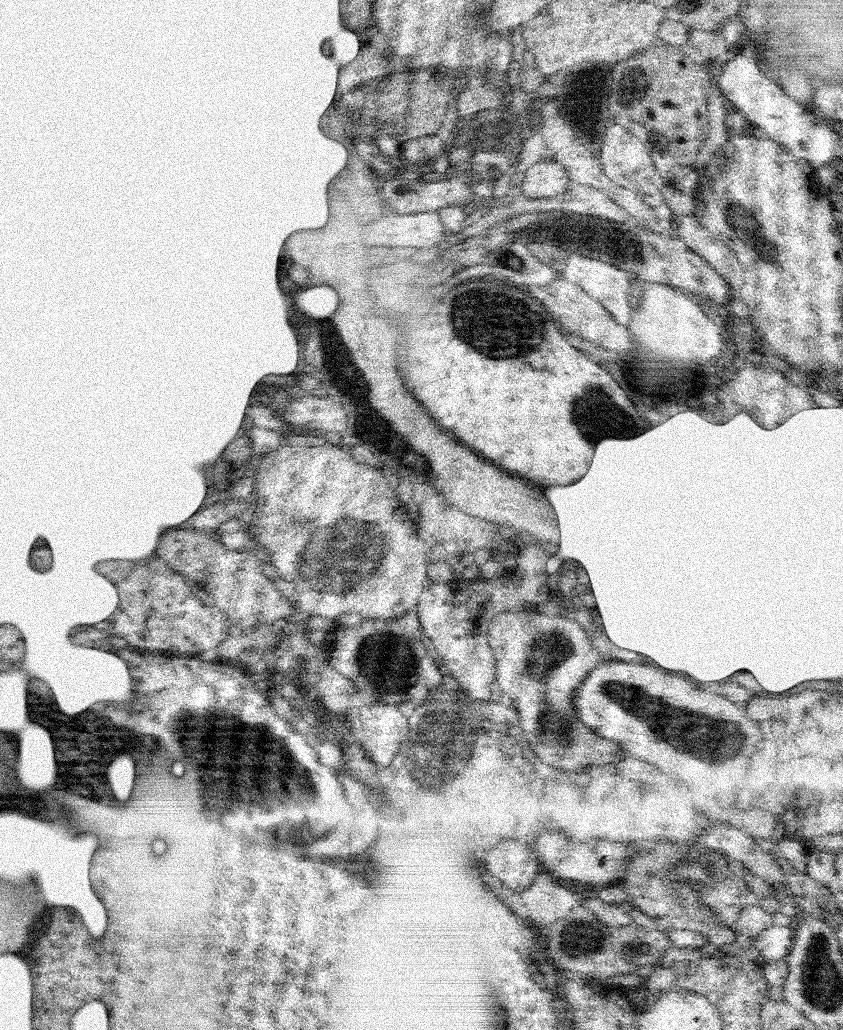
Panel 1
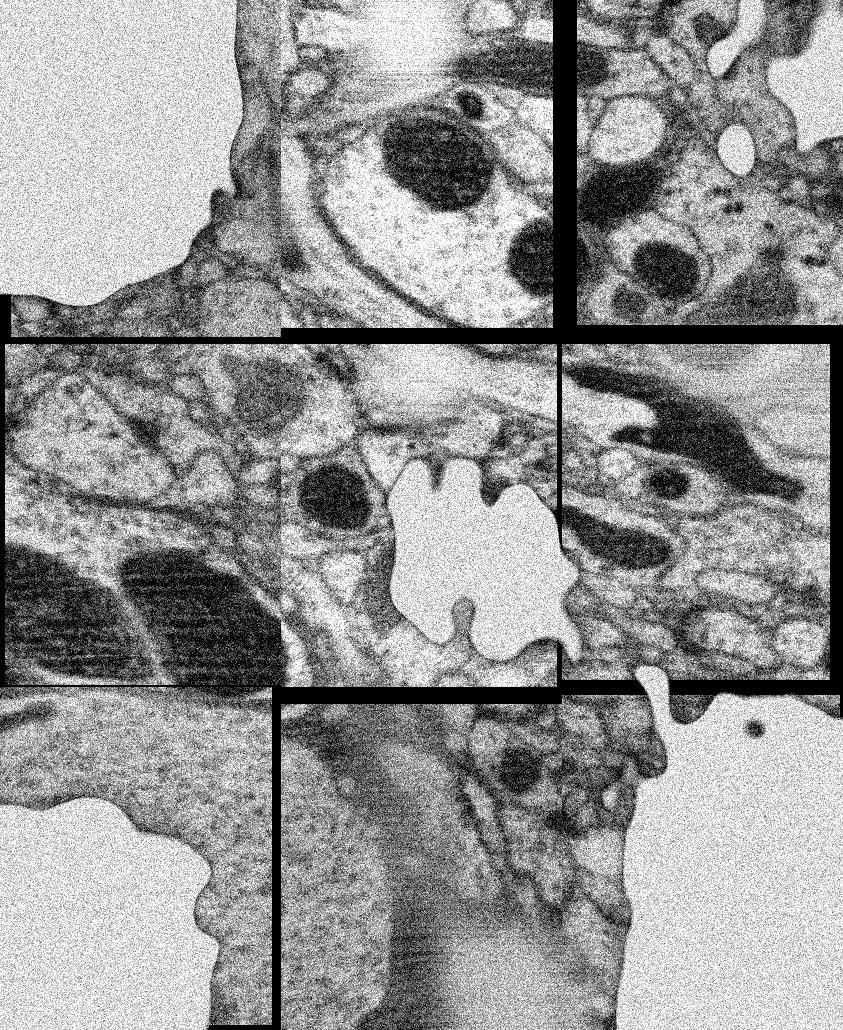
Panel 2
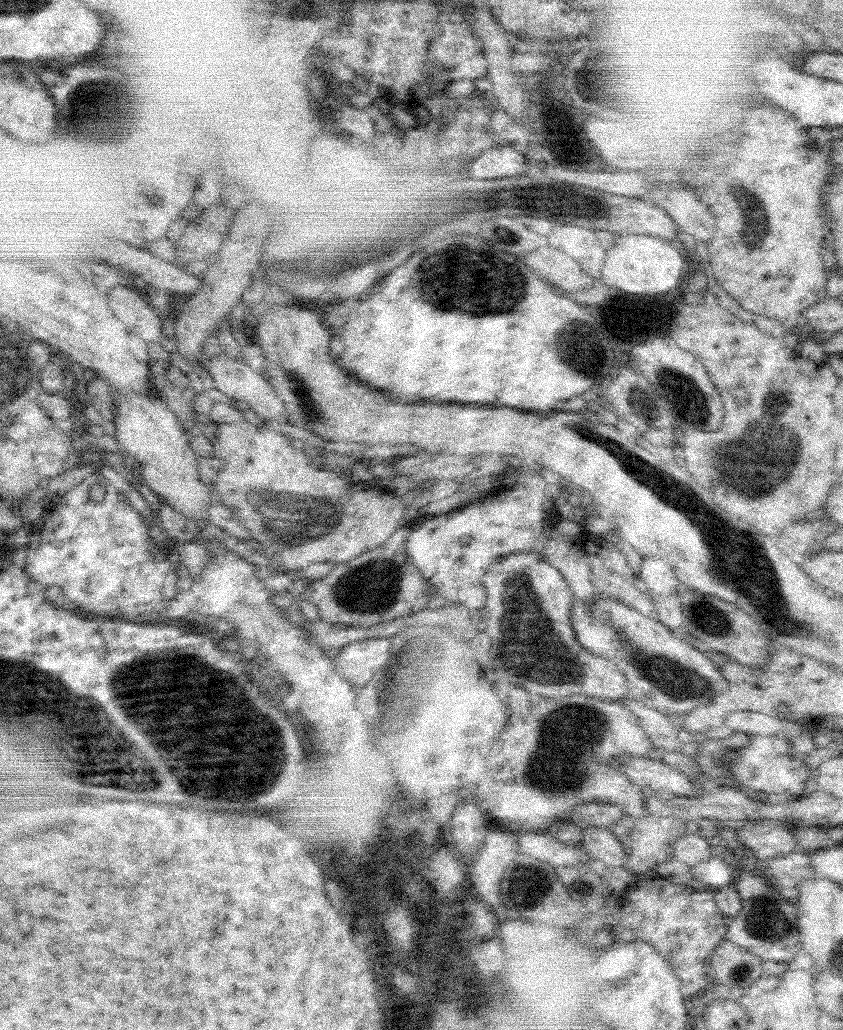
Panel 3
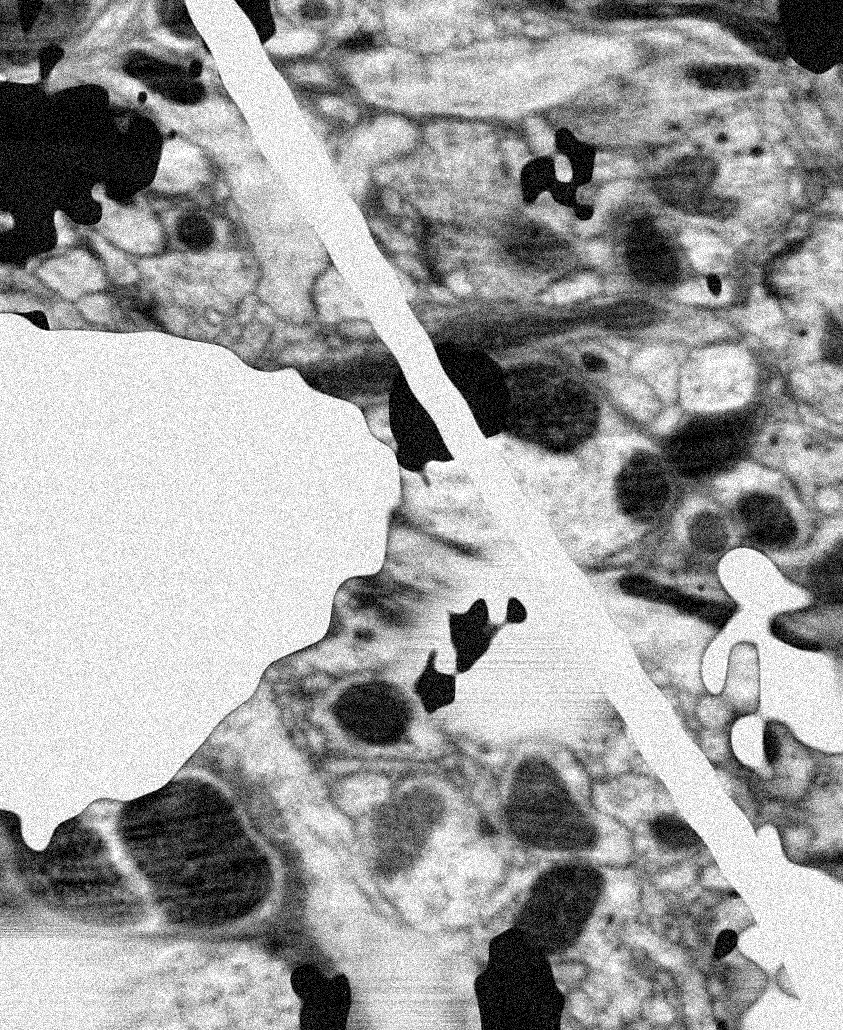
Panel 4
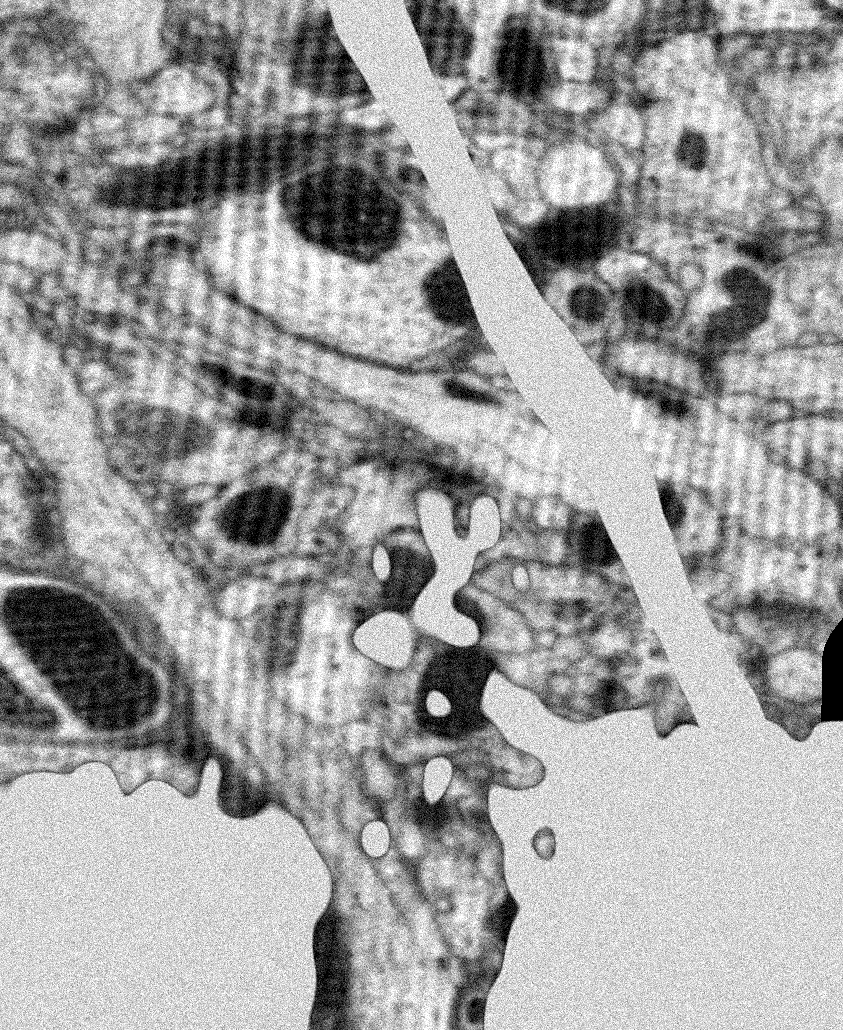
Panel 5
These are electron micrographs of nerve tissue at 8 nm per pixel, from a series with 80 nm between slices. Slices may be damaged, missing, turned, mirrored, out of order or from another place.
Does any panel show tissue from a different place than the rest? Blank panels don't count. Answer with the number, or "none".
none

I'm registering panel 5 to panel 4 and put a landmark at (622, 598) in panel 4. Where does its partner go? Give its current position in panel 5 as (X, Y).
(444, 400)

